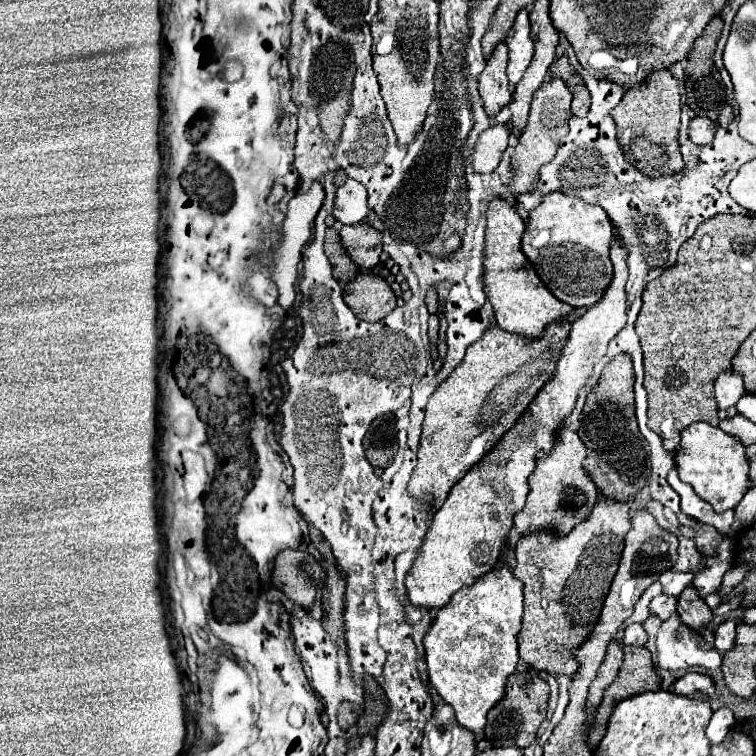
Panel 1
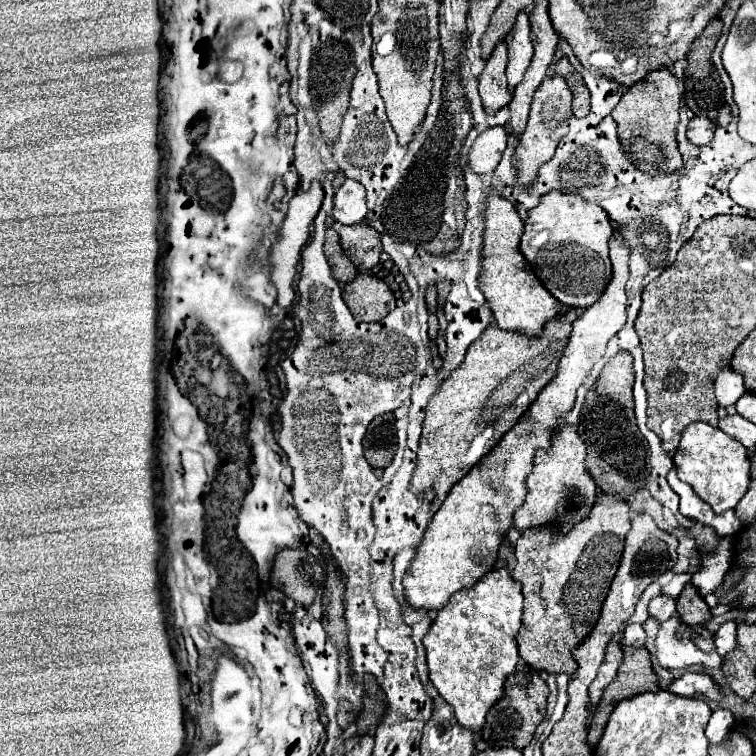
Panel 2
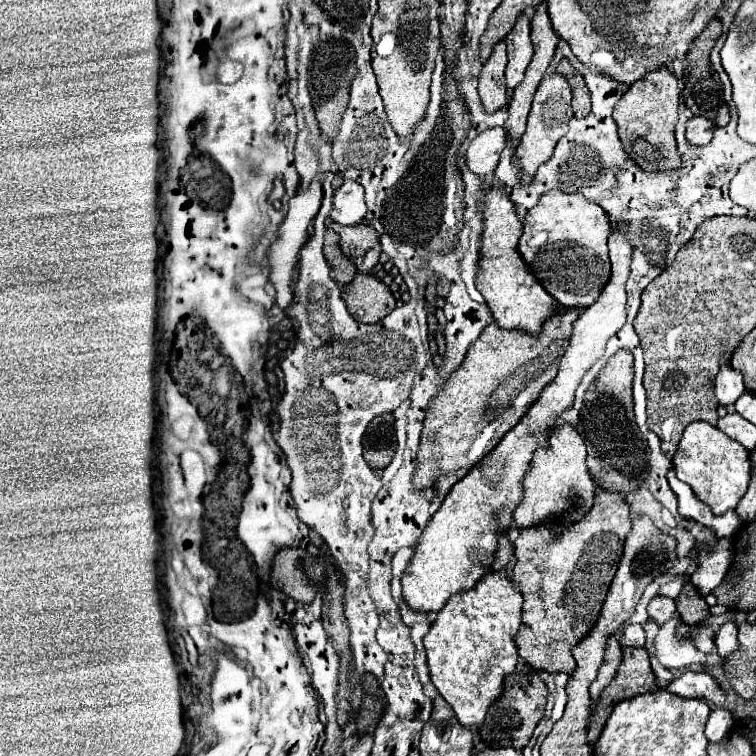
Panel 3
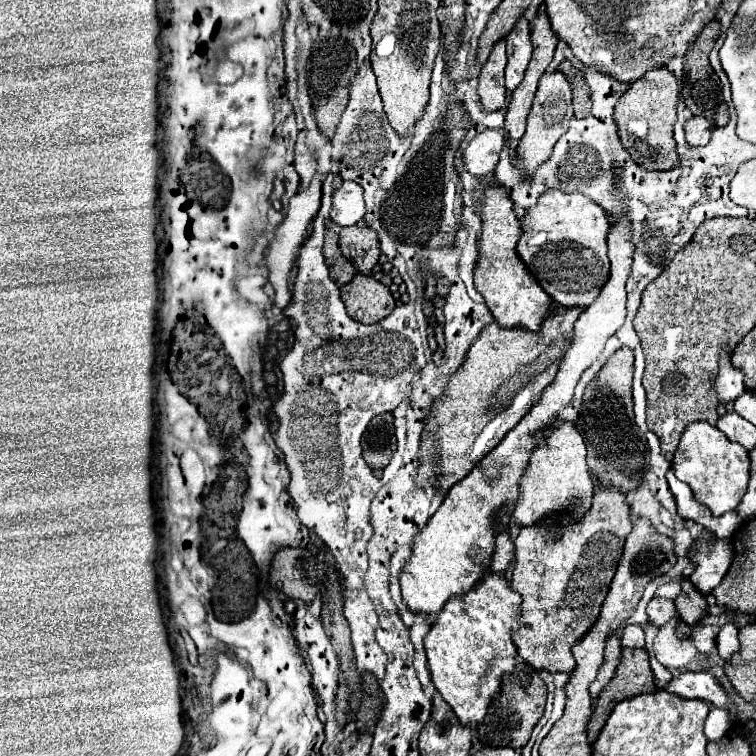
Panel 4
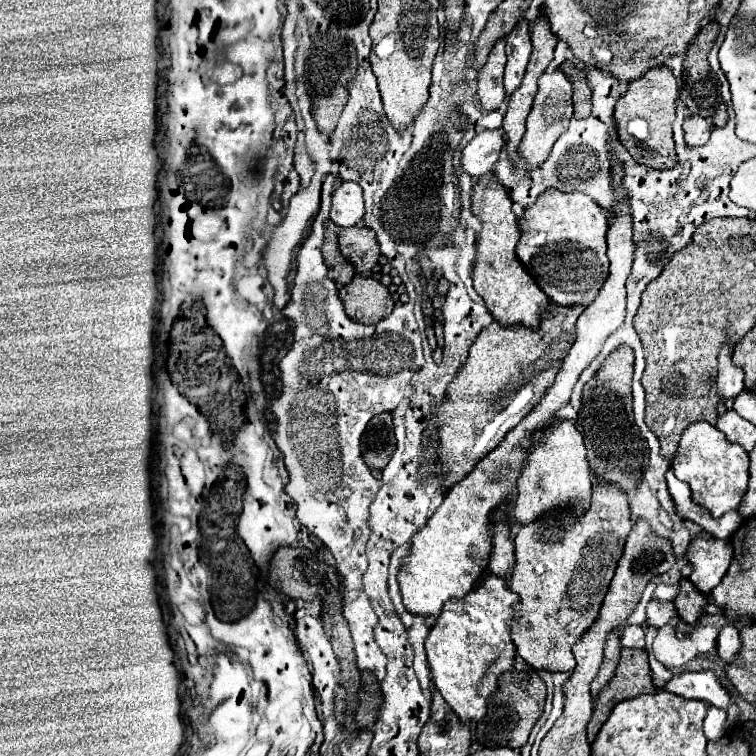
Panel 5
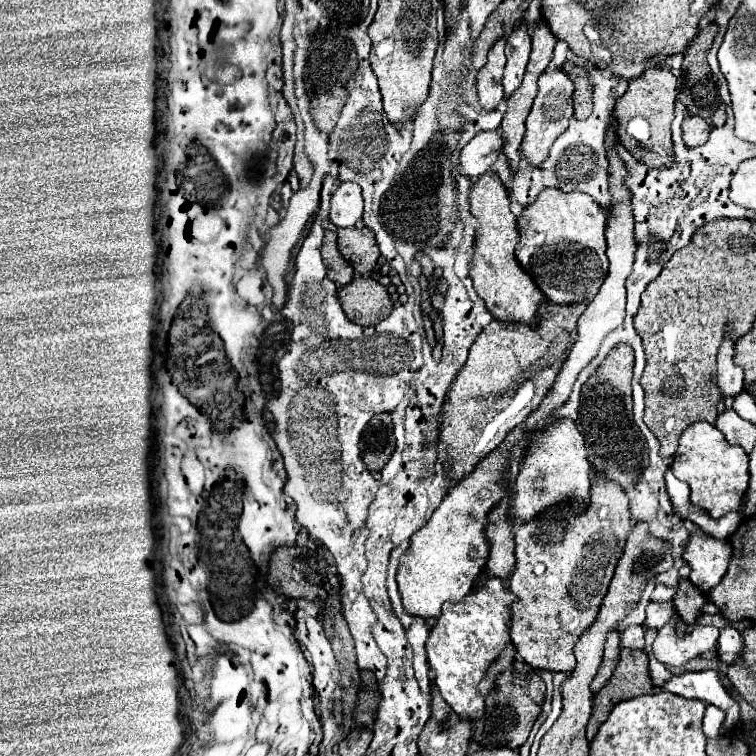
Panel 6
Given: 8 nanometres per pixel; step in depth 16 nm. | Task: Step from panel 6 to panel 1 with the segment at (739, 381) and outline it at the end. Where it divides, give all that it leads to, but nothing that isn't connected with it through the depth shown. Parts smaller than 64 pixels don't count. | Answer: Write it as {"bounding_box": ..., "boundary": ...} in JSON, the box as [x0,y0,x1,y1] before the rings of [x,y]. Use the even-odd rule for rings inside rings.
{"bounding_box":[716,372,744,410],"boundary":[[[732,372],[720,374],[720,378],[716,380],[716,402],[718,402],[718,410],[734,408],[742,396],[744,396],[744,384],[742,384],[740,376],[736,376]]]}

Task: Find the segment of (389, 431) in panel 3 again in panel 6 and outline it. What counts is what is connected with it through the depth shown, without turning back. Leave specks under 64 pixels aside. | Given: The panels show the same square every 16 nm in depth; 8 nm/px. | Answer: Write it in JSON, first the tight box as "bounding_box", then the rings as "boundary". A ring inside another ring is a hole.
{"bounding_box":[360,414,396,470],"boundary":[[[378,414],[372,418],[362,434],[360,442],[362,458],[370,470],[382,470],[396,450],[396,438],[390,414]]]}

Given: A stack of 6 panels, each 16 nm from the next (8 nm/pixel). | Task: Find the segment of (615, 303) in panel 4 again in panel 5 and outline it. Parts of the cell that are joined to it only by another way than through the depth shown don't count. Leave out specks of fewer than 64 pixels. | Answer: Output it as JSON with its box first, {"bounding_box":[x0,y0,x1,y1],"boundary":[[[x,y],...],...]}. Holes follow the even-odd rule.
{"bounding_box":[398,208,636,616],"boundary":[[[622,208],[622,212],[614,220],[610,220],[606,238],[608,238],[608,258],[610,258],[608,280],[600,288],[596,300],[580,314],[576,322],[574,344],[570,346],[566,358],[562,360],[554,384],[544,392],[542,400],[532,408],[532,412],[514,430],[506,434],[506,438],[498,444],[498,448],[492,450],[486,458],[482,458],[464,480],[460,480],[448,490],[440,508],[432,514],[428,524],[416,534],[410,556],[404,560],[404,566],[398,574],[402,602],[412,614],[438,616],[444,602],[452,598],[460,598],[466,592],[470,592],[474,582],[484,572],[488,572],[488,562],[492,554],[490,528],[494,526],[492,512],[496,512],[502,504],[508,504],[504,522],[510,520],[510,510],[518,498],[518,478],[528,462],[530,450],[540,442],[544,426],[550,426],[556,418],[556,412],[570,402],[582,370],[588,368],[598,358],[606,338],[624,324],[626,318],[624,284],[626,278],[630,276],[632,256],[636,248],[632,242],[632,220],[628,216],[628,208]]]}

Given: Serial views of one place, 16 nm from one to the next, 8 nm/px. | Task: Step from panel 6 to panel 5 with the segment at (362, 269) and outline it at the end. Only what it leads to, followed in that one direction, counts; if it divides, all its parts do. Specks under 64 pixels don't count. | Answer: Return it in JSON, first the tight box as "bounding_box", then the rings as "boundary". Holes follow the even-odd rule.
{"bounding_box":[338,226,380,274],"boundary":[[[350,226],[340,228],[338,246],[342,256],[354,264],[358,274],[368,274],[380,258],[380,246],[376,240],[376,232],[368,226]]]}

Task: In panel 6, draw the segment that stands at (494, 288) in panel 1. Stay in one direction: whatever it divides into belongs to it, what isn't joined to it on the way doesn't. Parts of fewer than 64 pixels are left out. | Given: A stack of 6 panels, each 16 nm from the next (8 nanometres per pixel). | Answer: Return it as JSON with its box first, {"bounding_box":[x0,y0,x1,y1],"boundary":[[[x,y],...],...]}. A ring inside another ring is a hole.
{"bounding_box":[470,172,548,326],"boundary":[[[486,172],[484,176],[480,176],[480,182],[472,186],[470,212],[480,222],[480,230],[476,234],[476,246],[474,246],[476,254],[474,260],[470,262],[470,276],[474,282],[474,290],[486,302],[486,308],[492,312],[492,316],[498,322],[504,324],[524,322],[528,326],[536,326],[538,310],[548,300],[516,260],[514,248],[518,244],[520,230],[516,216],[510,212],[508,192],[494,172]]]}

